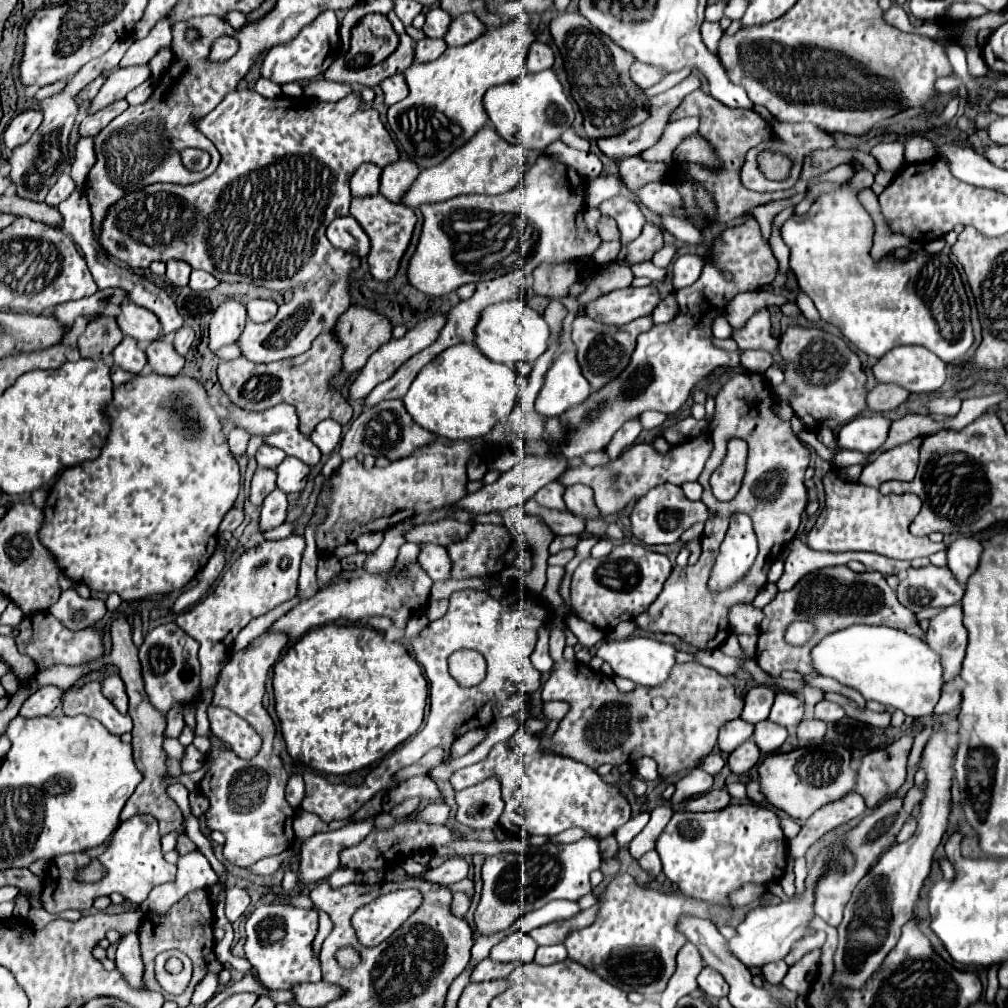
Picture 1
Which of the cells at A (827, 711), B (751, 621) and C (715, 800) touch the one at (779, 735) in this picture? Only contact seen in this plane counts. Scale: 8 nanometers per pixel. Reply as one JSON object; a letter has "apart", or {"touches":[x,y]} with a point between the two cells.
{"A":"apart","B":"apart","C":"apart"}

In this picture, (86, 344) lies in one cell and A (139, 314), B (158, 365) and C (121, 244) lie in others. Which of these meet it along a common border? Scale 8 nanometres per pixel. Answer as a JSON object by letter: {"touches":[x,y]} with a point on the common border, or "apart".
{"A":{"touches":[118,326]},"B":"apart","C":"apart"}

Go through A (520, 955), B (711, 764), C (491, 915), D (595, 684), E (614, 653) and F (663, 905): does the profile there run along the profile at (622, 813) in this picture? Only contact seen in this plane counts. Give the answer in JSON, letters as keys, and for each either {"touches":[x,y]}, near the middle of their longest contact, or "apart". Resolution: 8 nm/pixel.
{"A":"apart","B":"apart","C":{"touches":[593,836]},"D":{"touches":[572,758]},"E":"apart","F":"apart"}

